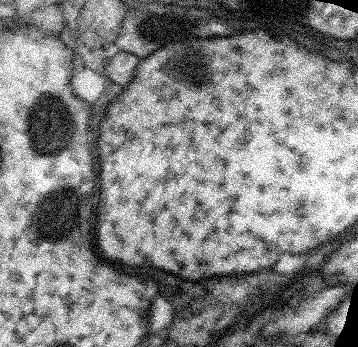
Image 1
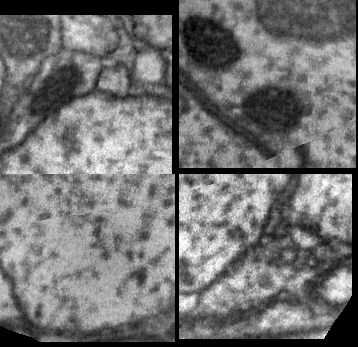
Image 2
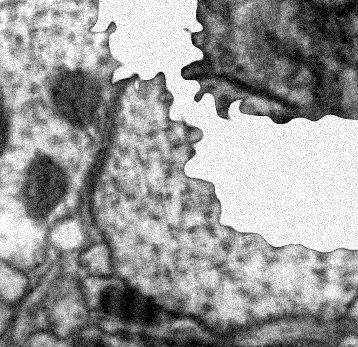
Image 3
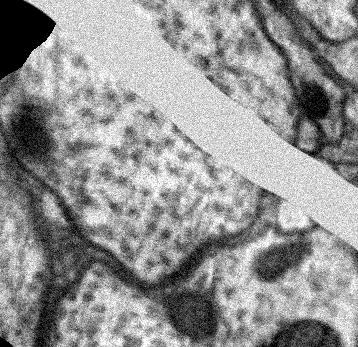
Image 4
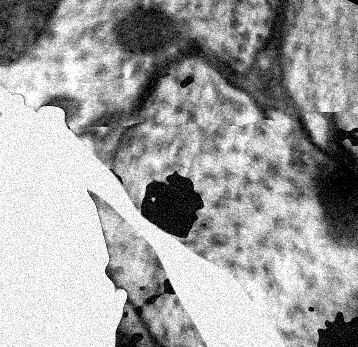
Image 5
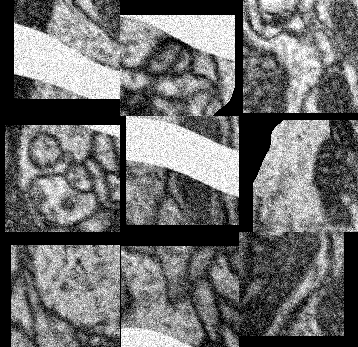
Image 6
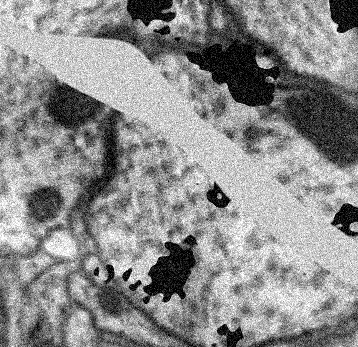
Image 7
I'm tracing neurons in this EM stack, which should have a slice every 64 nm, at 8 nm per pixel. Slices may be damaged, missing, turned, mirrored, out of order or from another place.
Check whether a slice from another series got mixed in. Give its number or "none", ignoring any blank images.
6

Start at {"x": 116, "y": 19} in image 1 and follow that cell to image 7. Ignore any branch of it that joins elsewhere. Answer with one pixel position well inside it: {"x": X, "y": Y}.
{"x": 83, "y": 339}

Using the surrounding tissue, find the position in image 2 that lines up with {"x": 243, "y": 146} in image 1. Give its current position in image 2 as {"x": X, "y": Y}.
{"x": 97, "y": 203}

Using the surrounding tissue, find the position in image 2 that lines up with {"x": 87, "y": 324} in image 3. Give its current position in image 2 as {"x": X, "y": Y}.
{"x": 60, "y": 46}

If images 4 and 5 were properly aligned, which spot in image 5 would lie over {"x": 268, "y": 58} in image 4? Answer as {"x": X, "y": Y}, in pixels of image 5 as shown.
{"x": 130, "y": 281}

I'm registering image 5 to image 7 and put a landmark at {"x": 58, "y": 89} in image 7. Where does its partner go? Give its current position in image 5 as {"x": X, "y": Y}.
{"x": 139, "y": 9}

